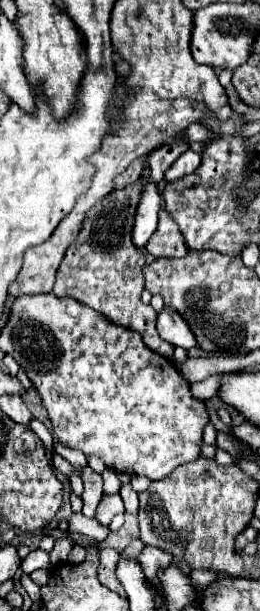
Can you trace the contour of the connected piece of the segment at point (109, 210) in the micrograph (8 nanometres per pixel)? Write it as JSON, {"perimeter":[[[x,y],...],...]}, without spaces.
{"perimeter":[[[132,187],[116,189],[88,211],[78,239],[68,247],[60,263],[52,293],[58,297],[68,295],[82,301],[116,325],[140,333],[144,343],[152,351],[162,353],[164,357],[172,357],[174,347],[158,337],[156,311],[140,301],[140,295],[144,291],[142,267],[146,265],[146,259],[142,251],[132,243],[132,225],[136,213],[134,209],[138,205],[138,197],[140,195],[132,195]]]}

